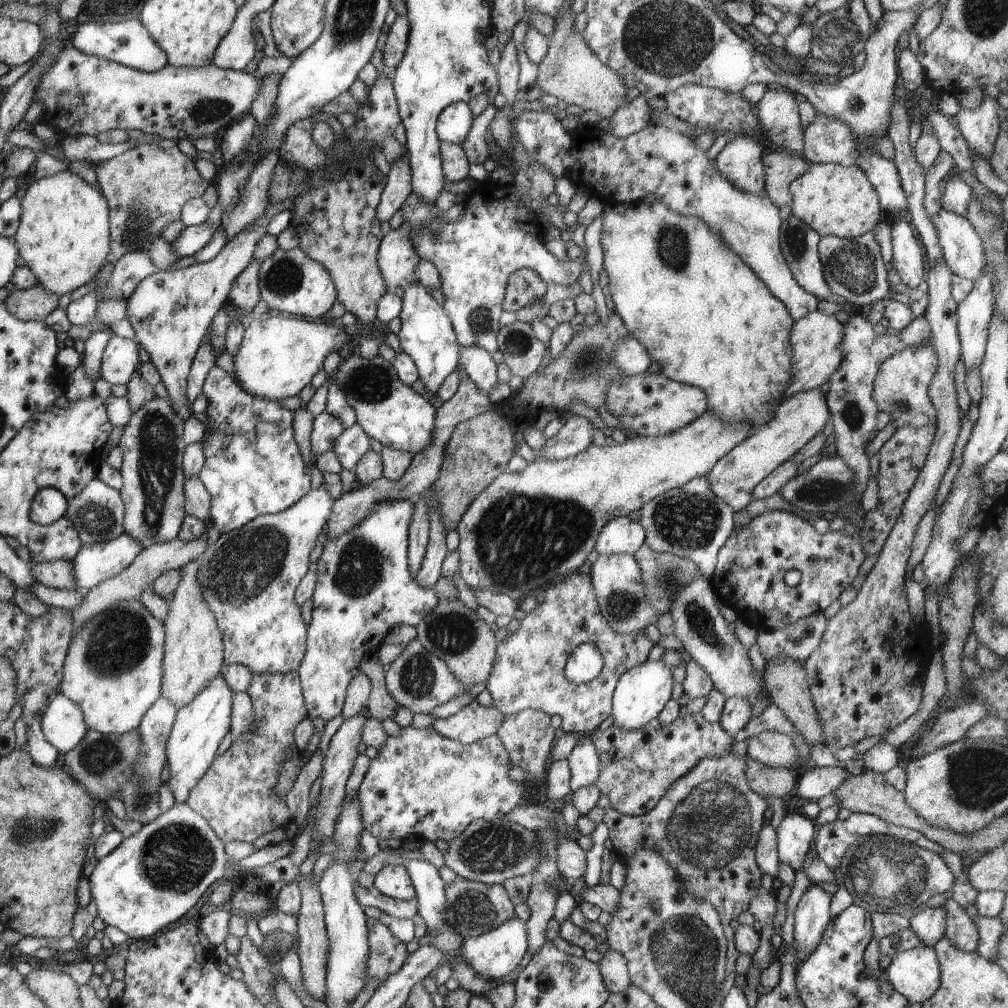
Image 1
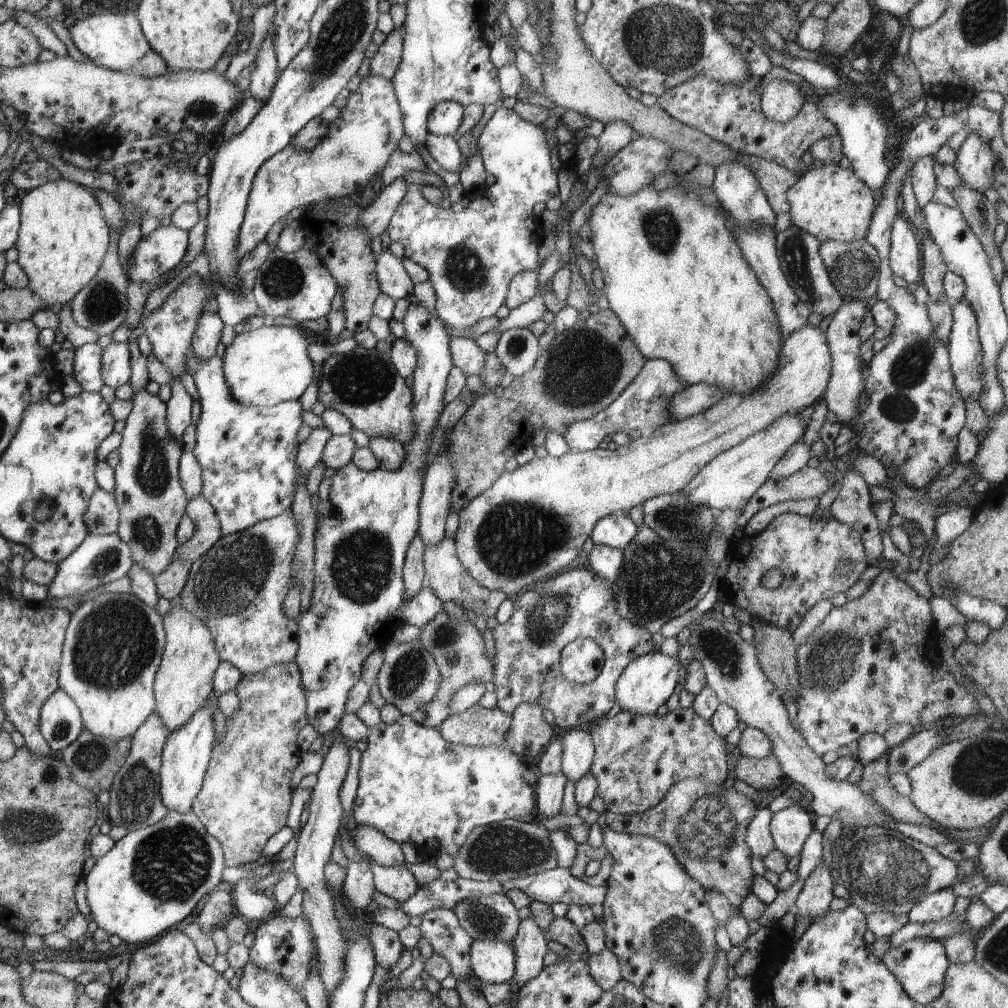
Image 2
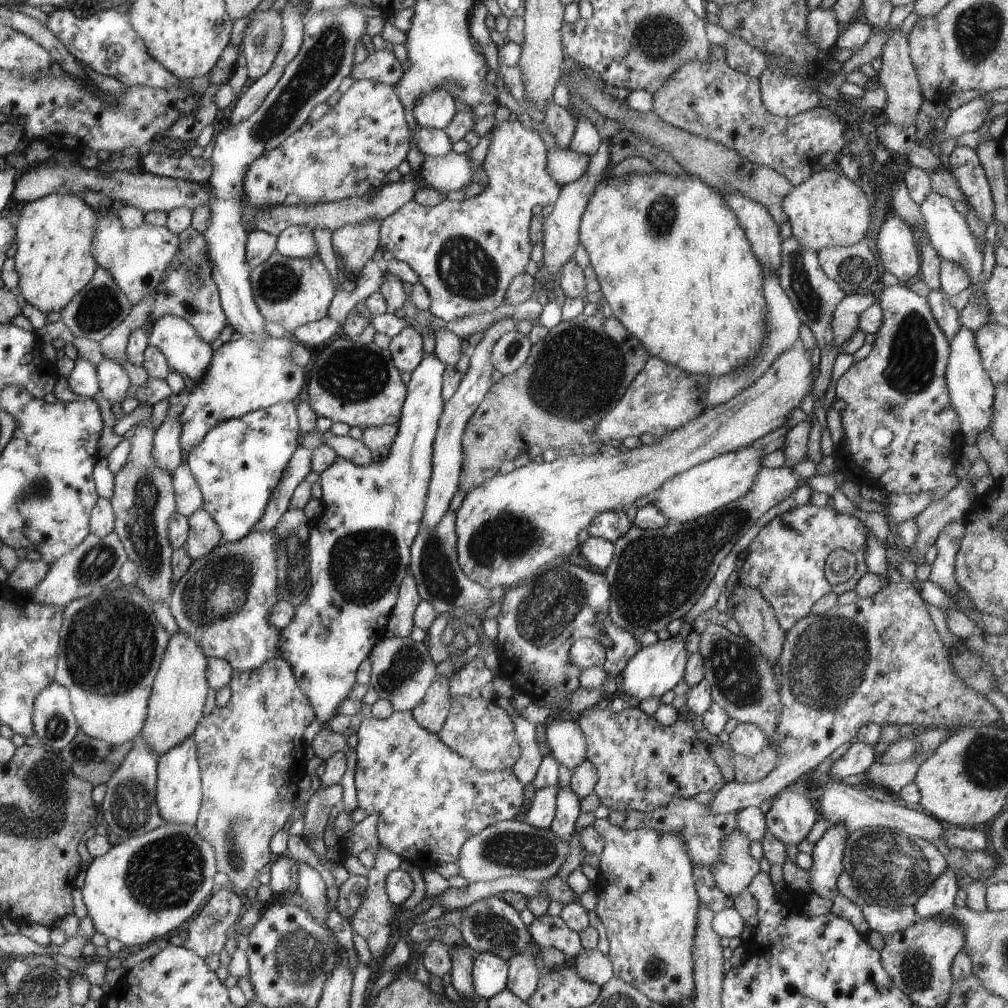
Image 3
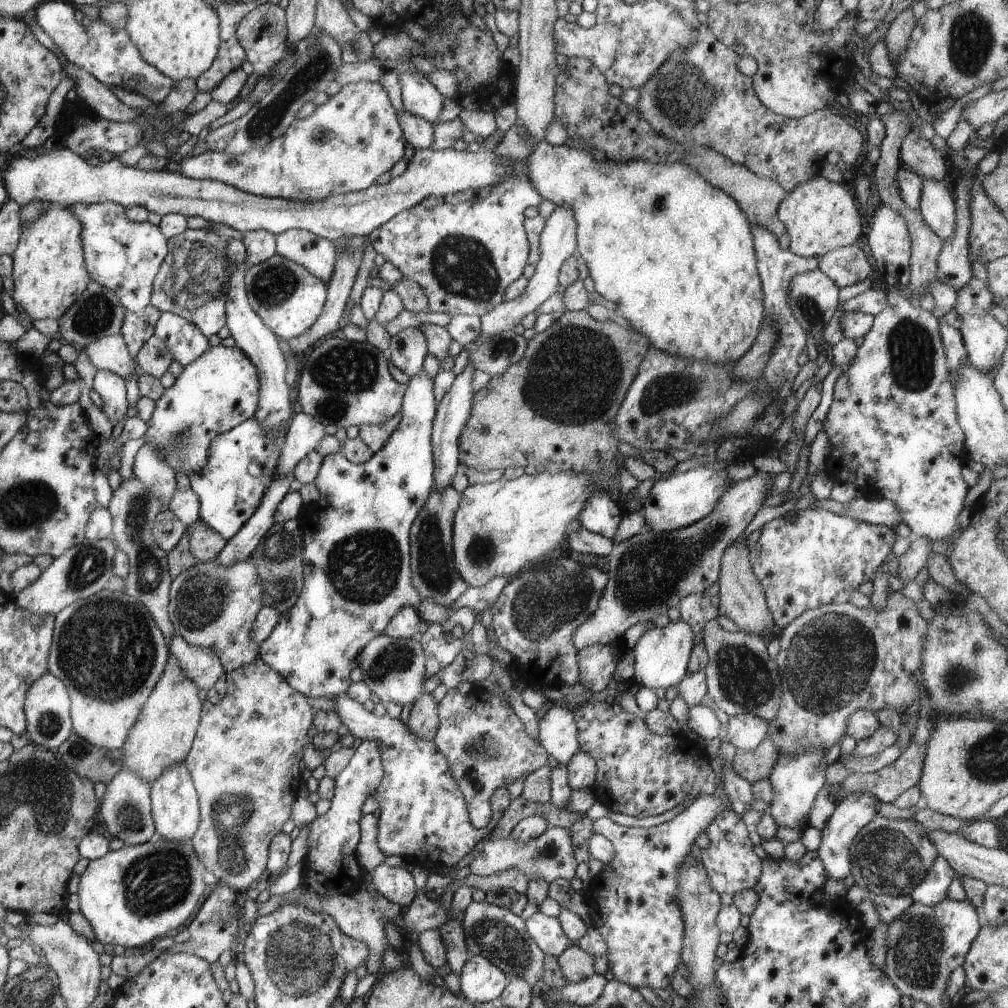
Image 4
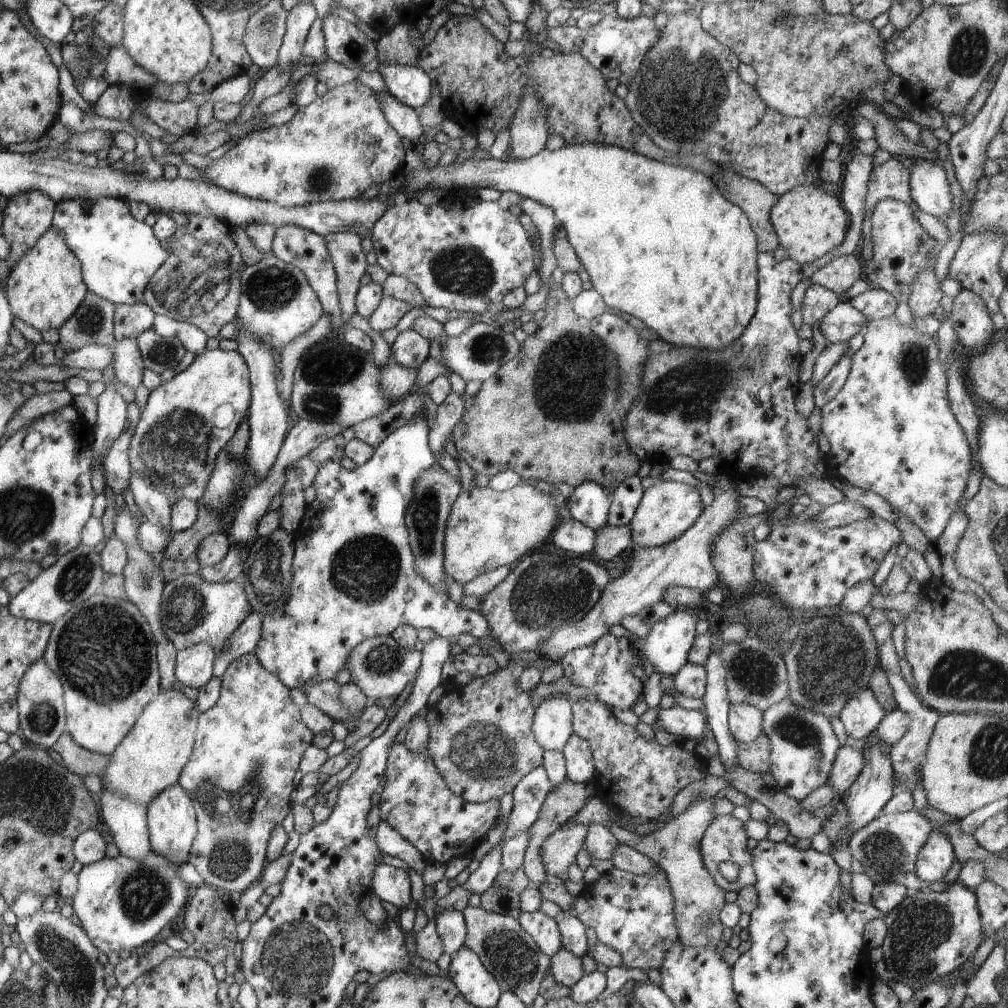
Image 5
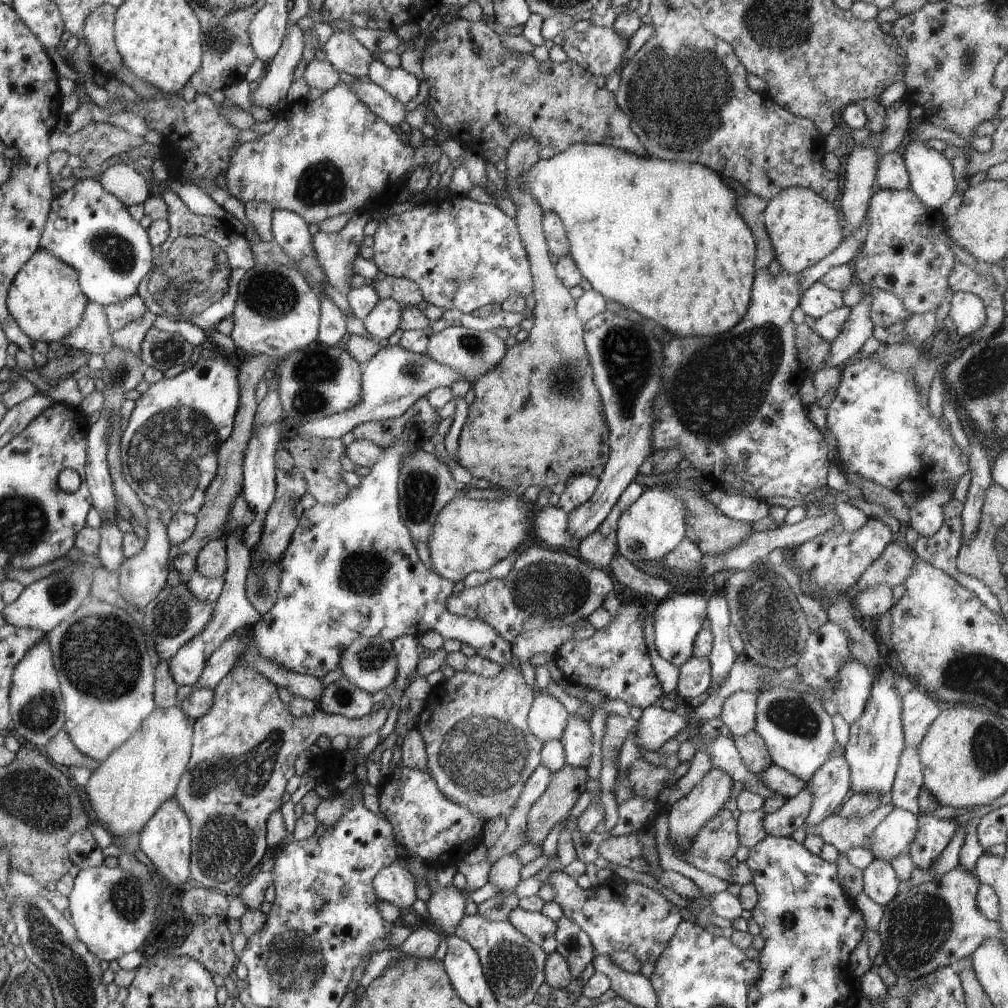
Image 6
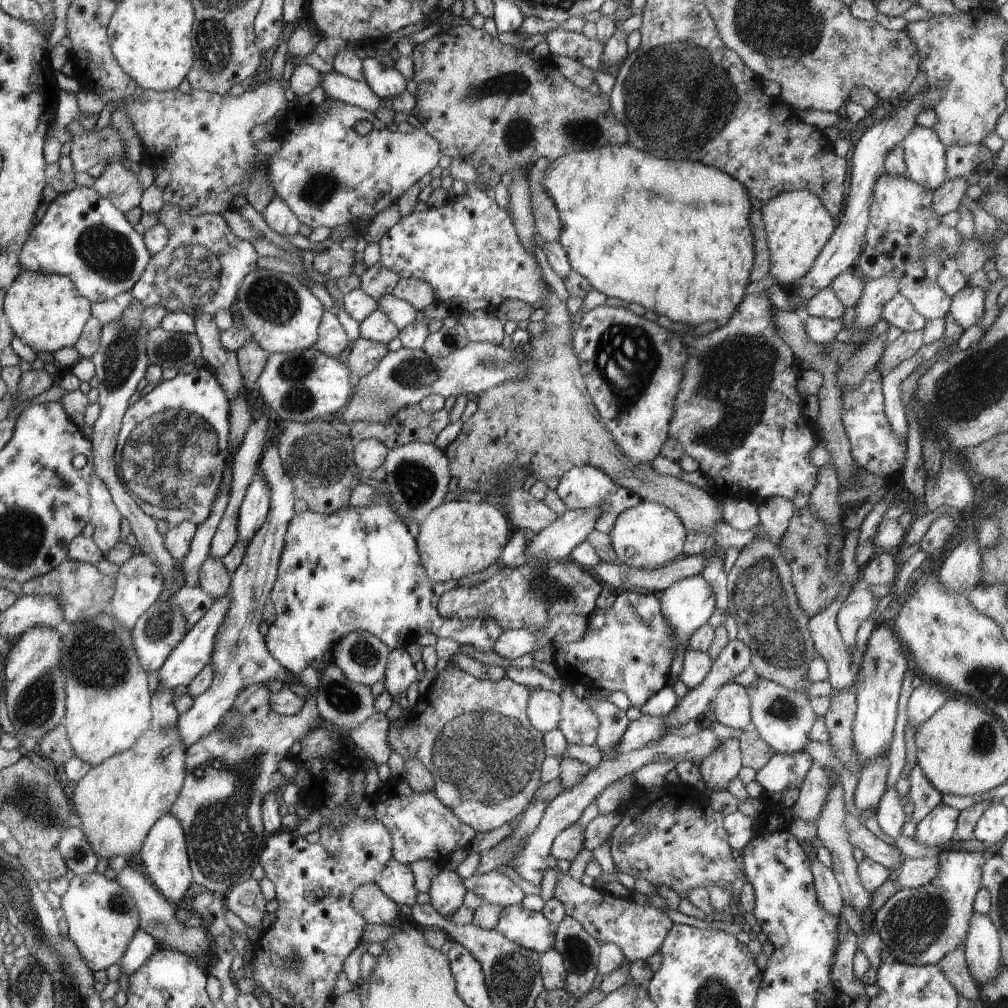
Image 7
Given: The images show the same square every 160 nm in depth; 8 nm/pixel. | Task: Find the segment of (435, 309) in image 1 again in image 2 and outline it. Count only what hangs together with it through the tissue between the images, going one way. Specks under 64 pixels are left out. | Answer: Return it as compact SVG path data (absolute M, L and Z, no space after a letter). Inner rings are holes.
M410 303L402 319L406 334L404 338L416 348L418 358L415 372L412 376L412 395L414 408L414 436L406 444L406 460L398 470L374 470L364 472L350 462L340 468L331 477L332 488L328 501L334 506L332 516L322 517L317 522L315 536L315 564L314 564L314 592L310 608L306 613L298 616L300 647L294 663L298 664L301 673L301 682L305 691L306 714L308 723L320 734L332 732L341 723L345 716L345 705L348 703L349 693L361 680L362 668L367 658L376 650L382 650L394 635L396 629L402 625L415 625L422 629L424 624L435 620L436 614L443 610L443 603L432 588L422 588L416 596L404 598L403 567L408 548L418 535L419 503L422 496L424 466L426 456L430 450L432 430L438 426L438 416L444 408L444 392L447 379L454 368L450 353L450 336L446 332L445 323L436 314L433 315L420 306L419 303Z

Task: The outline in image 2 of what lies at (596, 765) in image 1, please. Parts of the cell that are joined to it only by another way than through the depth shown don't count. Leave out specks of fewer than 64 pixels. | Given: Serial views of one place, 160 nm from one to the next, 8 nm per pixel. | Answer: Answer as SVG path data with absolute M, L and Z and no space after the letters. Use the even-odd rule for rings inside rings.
M588 728L578 730L558 731L562 742L563 758L561 772L576 783L586 774L591 773L594 760L595 746Z

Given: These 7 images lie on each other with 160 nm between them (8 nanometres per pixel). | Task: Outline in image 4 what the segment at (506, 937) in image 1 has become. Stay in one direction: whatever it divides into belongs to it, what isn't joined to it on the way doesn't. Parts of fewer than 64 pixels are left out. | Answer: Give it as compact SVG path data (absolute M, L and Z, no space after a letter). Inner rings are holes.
M470 954L460 972L460 994L470 1003L497 1003L509 980L490 960Z

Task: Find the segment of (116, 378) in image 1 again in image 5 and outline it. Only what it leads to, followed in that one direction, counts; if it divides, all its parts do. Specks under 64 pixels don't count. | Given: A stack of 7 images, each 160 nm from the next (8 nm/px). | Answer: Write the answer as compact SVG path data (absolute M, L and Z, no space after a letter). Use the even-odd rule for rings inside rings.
M108 365L103 370L102 382L106 389L97 399L97 422L93 424L92 454L92 486L96 496L104 493L107 486L103 460L105 454L110 450L112 443L125 431L127 426L126 409L127 403L124 398L116 392L112 381L115 378L115 370Z

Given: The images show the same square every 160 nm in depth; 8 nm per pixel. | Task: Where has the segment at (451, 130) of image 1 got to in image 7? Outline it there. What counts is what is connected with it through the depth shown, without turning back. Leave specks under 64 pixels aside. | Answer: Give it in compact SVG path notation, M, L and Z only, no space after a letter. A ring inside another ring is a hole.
M376 58L363 60L364 81L382 100L394 98L404 90L412 89L412 82L406 80L398 70L384 65Z

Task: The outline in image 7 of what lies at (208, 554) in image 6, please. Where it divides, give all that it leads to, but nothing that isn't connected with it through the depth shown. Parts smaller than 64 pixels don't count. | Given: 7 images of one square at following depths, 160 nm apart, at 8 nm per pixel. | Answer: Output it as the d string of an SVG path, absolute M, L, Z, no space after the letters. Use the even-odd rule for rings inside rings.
M209 554L204 560L204 565L200 566L199 584L204 592L208 592L214 601L222 598L226 592L229 592L233 577L226 566L222 564L220 558L212 558Z

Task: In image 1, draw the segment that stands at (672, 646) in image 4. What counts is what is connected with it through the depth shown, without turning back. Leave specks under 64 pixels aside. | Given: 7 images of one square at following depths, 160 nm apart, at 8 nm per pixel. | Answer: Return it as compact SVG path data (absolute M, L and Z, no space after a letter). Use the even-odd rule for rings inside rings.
M647 659L646 662L630 668L628 672L620 676L613 694L611 711L613 725L620 730L644 728L650 720L659 716L666 703L671 699L674 682L673 668L666 666L662 660L652 662Z

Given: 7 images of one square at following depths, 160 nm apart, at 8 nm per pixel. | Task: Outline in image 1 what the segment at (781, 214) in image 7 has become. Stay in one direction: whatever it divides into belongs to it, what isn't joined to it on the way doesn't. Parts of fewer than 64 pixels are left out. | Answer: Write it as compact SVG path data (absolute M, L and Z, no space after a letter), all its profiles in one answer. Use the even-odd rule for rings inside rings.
M810 163L808 171L790 184L792 215L806 222L821 237L833 235L854 239L873 230L883 210L876 190L857 165L842 167L835 163Z

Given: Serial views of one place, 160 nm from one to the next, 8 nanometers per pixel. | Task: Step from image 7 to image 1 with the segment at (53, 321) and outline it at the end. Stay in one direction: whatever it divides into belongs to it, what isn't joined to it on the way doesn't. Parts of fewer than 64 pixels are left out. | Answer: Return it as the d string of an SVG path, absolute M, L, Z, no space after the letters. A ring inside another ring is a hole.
M66 170L34 182L20 203L21 218L13 238L21 252L20 258L26 262L25 267L34 272L38 283L62 297L94 280L110 253L109 209L104 196L80 176Z

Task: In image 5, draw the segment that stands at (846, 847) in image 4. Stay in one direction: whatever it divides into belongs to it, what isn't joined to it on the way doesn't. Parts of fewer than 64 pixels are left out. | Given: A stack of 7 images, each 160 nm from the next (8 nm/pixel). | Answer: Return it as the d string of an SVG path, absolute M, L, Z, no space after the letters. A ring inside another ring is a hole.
M876 733L867 736L865 745L860 750L863 754L863 767L859 772L858 778L854 784L847 790L843 797L844 803L847 806L849 814L848 830L851 836L859 828L866 826L871 820L880 816L880 811L884 805L895 794L895 772L893 771L892 761L890 756L890 747L887 747Z

